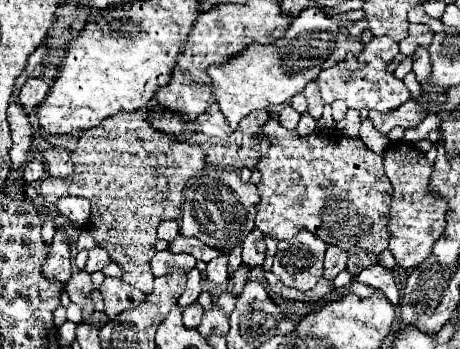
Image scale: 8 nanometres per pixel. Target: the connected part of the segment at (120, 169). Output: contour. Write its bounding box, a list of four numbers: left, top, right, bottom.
[40,112,204,294]

